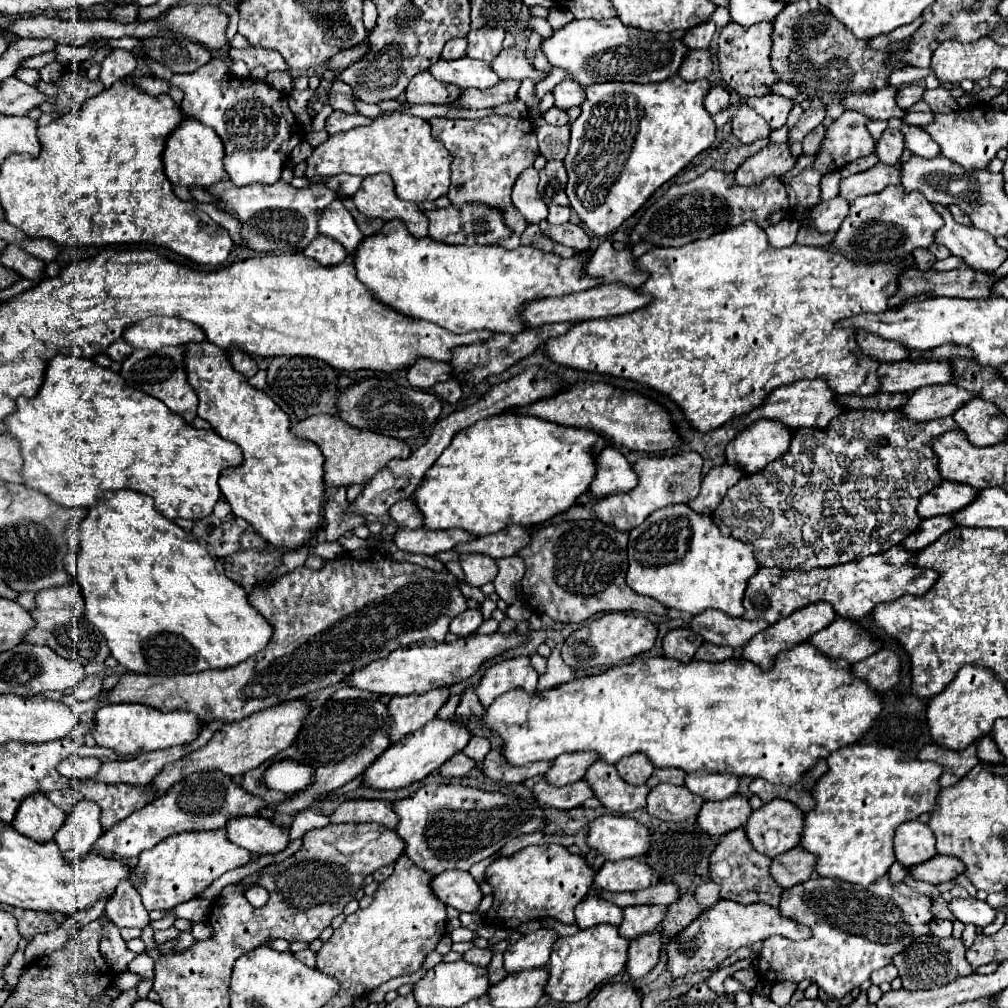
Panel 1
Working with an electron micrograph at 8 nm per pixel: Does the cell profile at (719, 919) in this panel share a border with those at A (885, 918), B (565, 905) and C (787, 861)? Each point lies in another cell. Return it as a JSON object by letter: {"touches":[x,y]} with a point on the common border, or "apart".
{"A":{"touches":[795,921]},"B":"apart","C":"apart"}

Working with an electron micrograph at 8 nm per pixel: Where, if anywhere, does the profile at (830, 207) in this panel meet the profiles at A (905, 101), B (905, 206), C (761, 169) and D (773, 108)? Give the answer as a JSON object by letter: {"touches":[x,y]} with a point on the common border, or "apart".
{"A":"apart","B":{"touches":[845,217]},"C":"apart","D":"apart"}

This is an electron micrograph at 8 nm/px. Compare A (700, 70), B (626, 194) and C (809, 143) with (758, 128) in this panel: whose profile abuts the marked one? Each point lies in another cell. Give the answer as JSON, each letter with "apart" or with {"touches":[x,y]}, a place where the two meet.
{"A":"apart","B":{"touches":[714,122]},"C":"apart"}

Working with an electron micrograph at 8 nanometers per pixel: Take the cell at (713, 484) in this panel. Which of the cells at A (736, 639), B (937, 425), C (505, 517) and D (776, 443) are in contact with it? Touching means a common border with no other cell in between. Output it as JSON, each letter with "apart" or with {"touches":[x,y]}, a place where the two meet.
{"A":"apart","B":{"touches":[725,494]},"C":"apart","D":{"touches":[737,467]}}

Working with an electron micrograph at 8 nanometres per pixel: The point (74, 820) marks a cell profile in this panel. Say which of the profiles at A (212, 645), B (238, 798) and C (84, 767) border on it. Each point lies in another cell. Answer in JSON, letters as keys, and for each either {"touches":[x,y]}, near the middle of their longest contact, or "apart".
{"A":"apart","B":{"touches":[97,839]},"C":"apart"}

